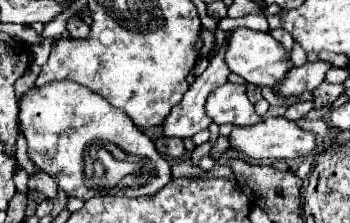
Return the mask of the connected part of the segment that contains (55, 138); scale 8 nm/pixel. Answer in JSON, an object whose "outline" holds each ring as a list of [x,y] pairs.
{"outline":[[[52,81],[52,85],[34,87],[26,91],[20,99],[18,121],[20,121],[20,131],[24,133],[28,143],[30,161],[40,171],[48,173],[58,183],[58,189],[64,191],[68,197],[80,197],[88,201],[96,193],[102,195],[100,189],[94,189],[88,183],[90,177],[86,177],[84,173],[84,153],[88,145],[92,145],[94,141],[114,143],[116,147],[124,149],[124,153],[144,157],[154,165],[154,173],[144,185],[110,189],[112,195],[118,197],[152,195],[172,179],[168,161],[156,151],[150,137],[146,137],[140,129],[136,129],[136,125],[132,125],[132,119],[126,113],[120,113],[120,109],[112,109],[112,105],[108,105],[108,101],[104,101],[98,93],[84,89],[84,85],[76,81]]]}

